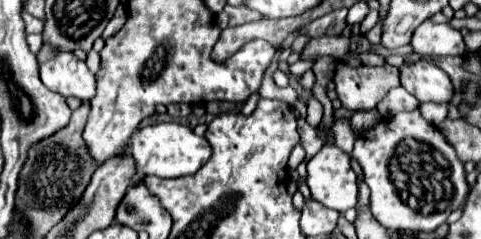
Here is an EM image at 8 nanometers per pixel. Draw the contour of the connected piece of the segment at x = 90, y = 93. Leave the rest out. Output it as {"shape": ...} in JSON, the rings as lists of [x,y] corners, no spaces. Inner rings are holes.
{"shape":[[[61,52],[41,64],[41,80],[49,90],[63,98],[73,96],[79,100],[91,100],[95,96],[95,76],[85,62],[71,52]]]}

